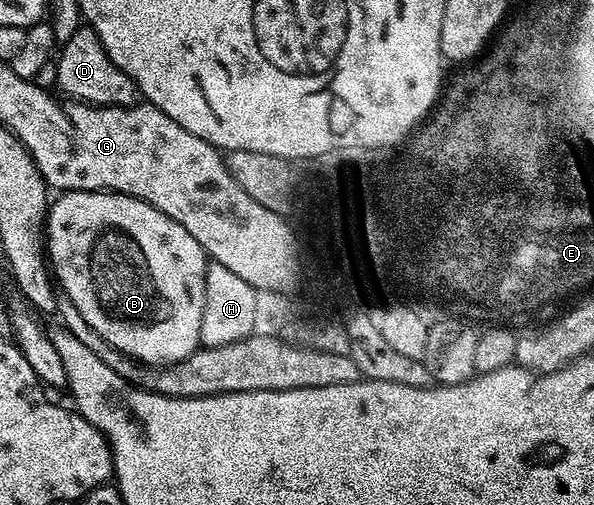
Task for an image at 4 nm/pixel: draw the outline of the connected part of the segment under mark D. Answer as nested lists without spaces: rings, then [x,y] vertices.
[[[81,24],[78,32],[74,32],[70,40],[62,43],[55,64],[55,89],[61,90],[59,93],[65,99],[87,102],[90,106],[134,106],[141,101],[140,90],[134,80],[130,80],[130,76],[126,76],[126,72],[122,72],[114,60],[110,60],[102,40],[98,40],[98,36],[87,24]]]

